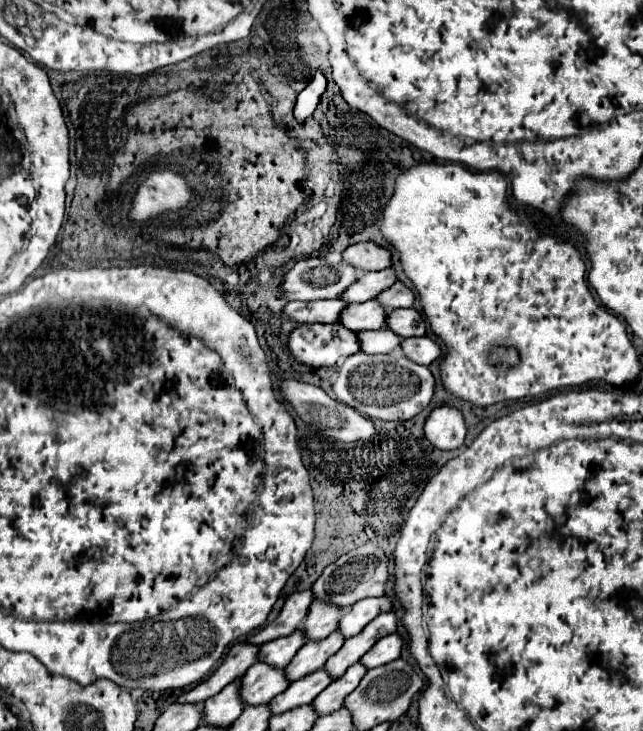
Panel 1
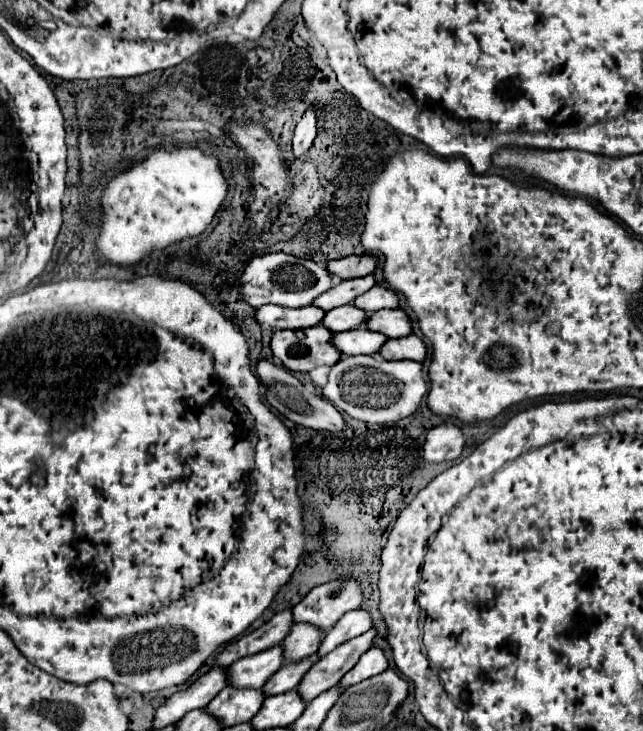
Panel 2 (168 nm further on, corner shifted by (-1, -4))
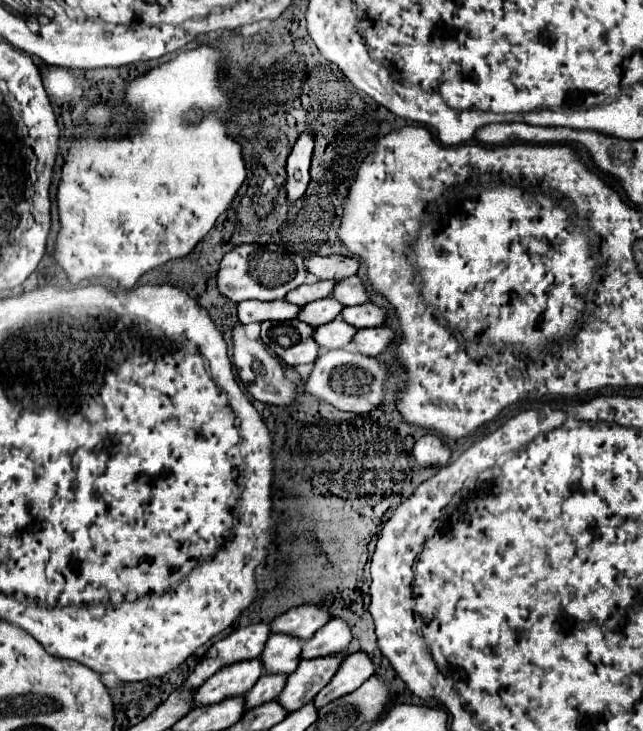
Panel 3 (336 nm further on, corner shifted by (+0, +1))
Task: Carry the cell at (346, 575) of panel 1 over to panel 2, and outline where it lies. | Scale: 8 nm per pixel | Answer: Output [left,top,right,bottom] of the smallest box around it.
[294,579,362,631]

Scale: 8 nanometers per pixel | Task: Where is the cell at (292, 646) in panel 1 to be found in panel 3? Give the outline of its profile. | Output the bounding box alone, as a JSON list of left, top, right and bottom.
[193,658,263,706]

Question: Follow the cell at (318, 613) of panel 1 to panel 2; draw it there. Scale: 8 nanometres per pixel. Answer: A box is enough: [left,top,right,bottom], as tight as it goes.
[282,625,324,663]

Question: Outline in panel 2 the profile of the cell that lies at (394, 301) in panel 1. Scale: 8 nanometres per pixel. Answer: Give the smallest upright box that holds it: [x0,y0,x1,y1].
[352,285,398,313]

